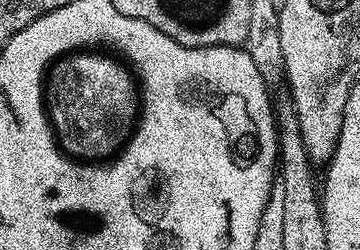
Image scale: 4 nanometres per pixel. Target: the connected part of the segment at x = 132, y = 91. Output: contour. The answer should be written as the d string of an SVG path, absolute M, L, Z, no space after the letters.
M76 51L51 62L45 74L45 108L55 140L68 157L80 163L103 163L131 140L141 116L141 89L134 72L118 56L107 51Z

